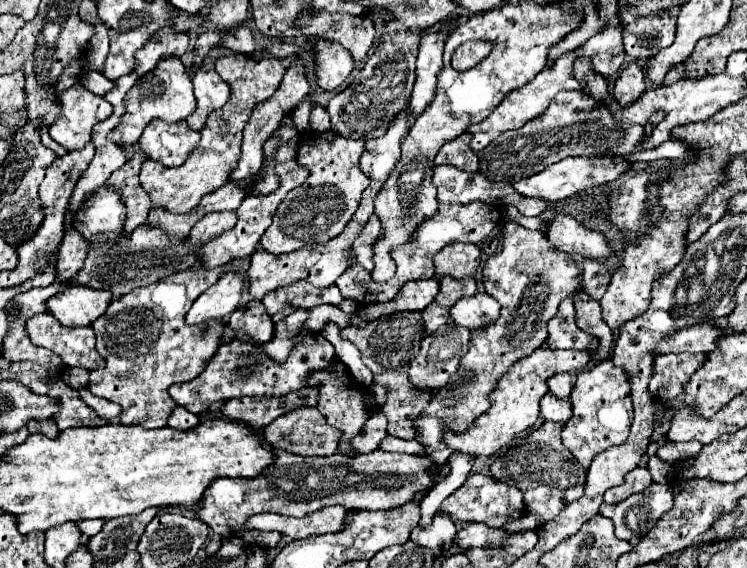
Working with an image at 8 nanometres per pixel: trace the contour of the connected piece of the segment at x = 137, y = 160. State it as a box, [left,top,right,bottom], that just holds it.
[108,150,152,236]

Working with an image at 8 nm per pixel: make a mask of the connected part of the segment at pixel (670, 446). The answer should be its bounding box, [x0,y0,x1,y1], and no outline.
[656,440,702,464]

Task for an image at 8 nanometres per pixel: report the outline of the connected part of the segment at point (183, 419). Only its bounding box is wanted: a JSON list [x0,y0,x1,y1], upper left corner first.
[168,406,200,430]

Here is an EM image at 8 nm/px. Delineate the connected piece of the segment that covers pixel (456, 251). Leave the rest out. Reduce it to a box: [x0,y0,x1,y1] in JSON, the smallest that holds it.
[434,244,480,280]

